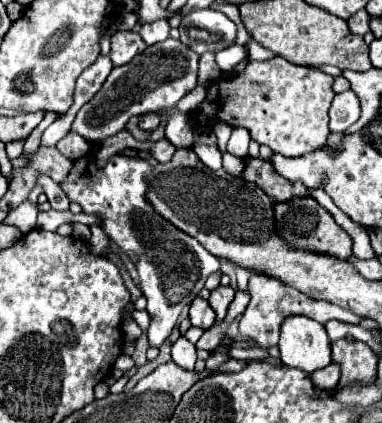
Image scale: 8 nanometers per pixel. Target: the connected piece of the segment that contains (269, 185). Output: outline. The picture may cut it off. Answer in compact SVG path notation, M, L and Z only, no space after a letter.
M246 159L246 171L244 171L244 179L256 183L262 191L266 191L266 195L272 199L272 203L284 203L296 197L308 197L308 187L304 187L302 183L290 183L288 179L282 179L282 175L278 175L274 171L272 165L268 165L264 159Z

